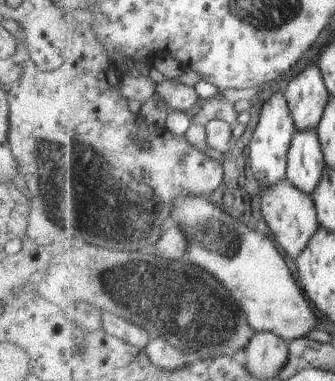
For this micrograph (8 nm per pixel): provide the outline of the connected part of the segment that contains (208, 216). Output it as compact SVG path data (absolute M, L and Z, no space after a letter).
M187 192L174 203L176 210L172 212L170 221L180 224L180 228L184 228L191 238L187 258L216 276L230 290L234 300L246 312L255 332L272 332L288 342L294 342L306 338L311 330L318 330L318 318L310 302L304 298L292 270L268 235L228 216L224 208L216 206L216 196Z

